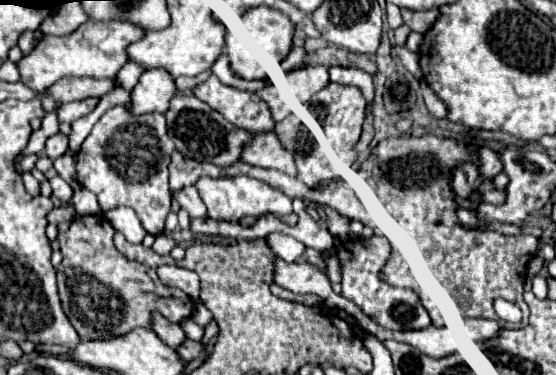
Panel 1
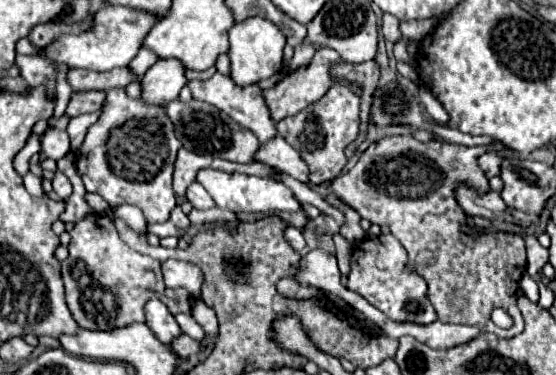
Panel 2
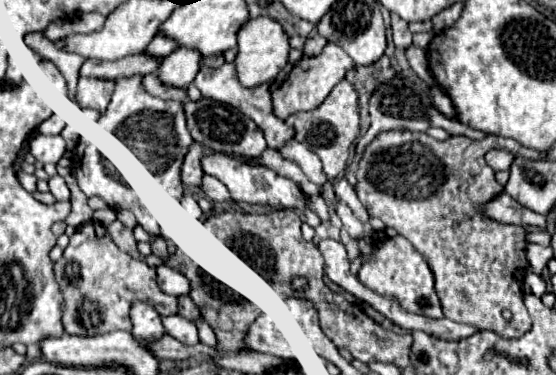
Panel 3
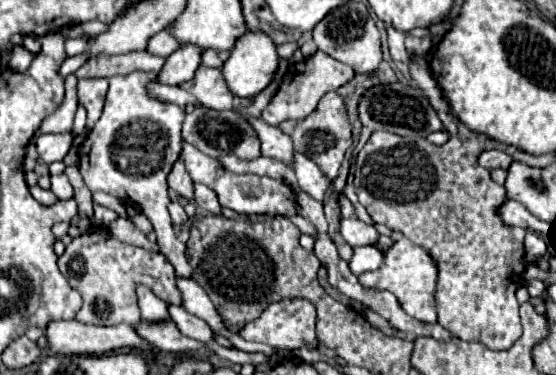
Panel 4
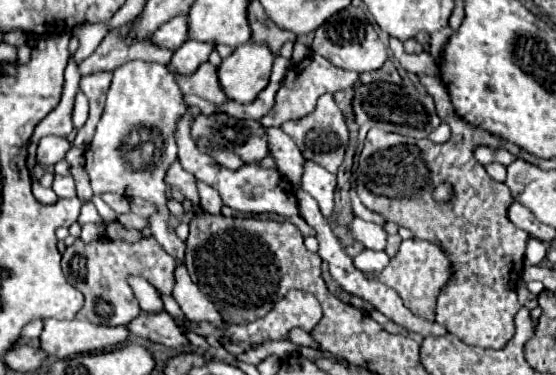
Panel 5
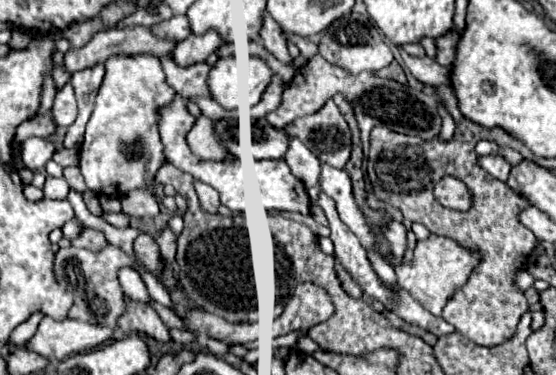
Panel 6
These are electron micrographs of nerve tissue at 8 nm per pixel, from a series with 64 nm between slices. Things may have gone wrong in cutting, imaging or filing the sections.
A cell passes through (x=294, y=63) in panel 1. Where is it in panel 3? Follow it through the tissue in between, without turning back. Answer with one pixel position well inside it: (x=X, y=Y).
(x=315, y=44)

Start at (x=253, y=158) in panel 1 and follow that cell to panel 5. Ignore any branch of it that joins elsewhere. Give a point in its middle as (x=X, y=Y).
(x=320, y=185)

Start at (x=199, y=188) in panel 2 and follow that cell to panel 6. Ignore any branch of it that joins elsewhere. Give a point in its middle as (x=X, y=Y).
(x=209, y=198)

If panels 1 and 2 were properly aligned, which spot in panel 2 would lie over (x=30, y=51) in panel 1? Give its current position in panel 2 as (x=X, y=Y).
(x=36, y=46)

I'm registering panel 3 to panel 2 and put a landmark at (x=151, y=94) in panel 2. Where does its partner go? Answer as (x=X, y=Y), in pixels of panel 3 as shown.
(x=159, y=88)

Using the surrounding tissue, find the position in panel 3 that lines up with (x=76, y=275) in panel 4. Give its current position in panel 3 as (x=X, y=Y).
(x=69, y=280)

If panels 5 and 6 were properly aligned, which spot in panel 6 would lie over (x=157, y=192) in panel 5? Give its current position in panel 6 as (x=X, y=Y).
(x=150, y=192)

